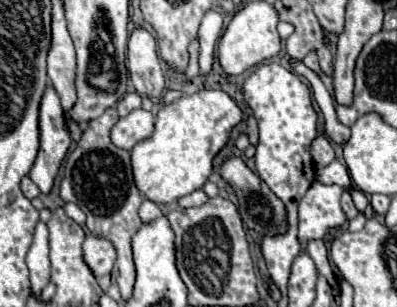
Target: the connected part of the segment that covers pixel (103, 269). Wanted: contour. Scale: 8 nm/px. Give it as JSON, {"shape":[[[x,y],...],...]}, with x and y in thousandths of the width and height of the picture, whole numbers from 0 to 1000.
{"shape":[[[224,762],[209,788],[209,847],[234,899],[254,906],[275,893],[290,860],[290,808],[264,775],[239,775],[234,762]]]}

